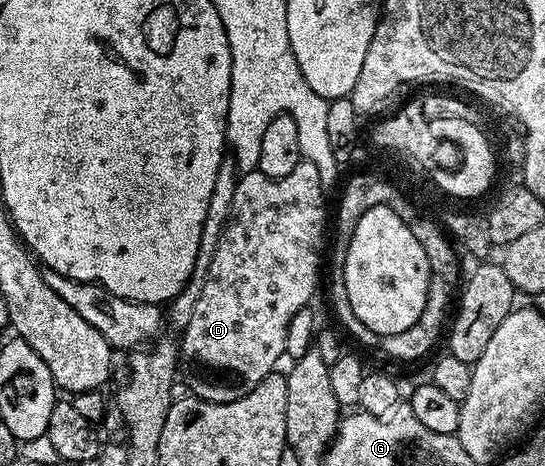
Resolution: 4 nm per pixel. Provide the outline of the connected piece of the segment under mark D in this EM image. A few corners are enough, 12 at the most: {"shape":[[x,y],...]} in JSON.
{"shape":[[316,164],[239,177],[180,354],[247,387],[311,305]]}

